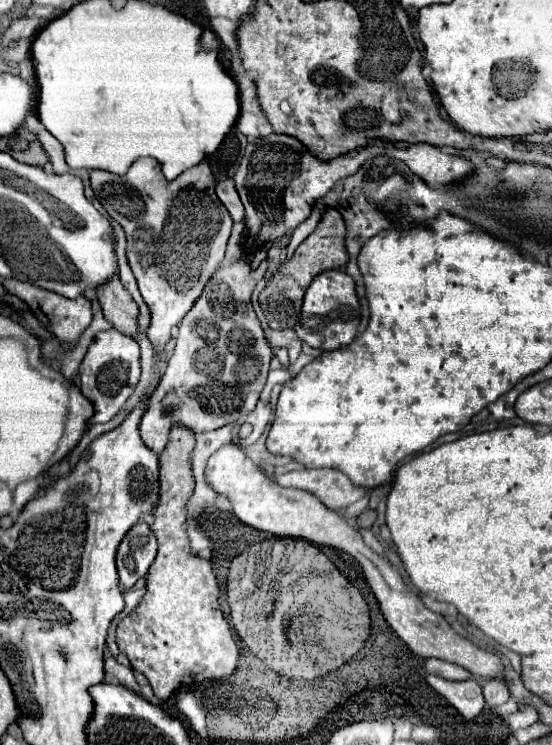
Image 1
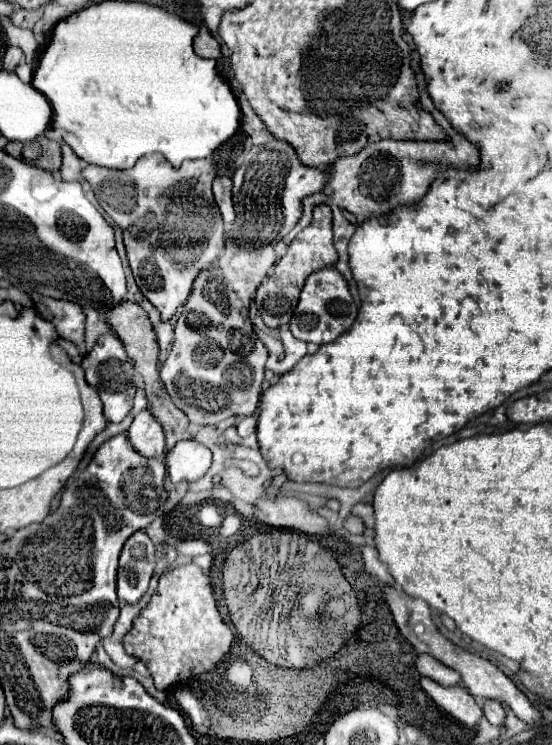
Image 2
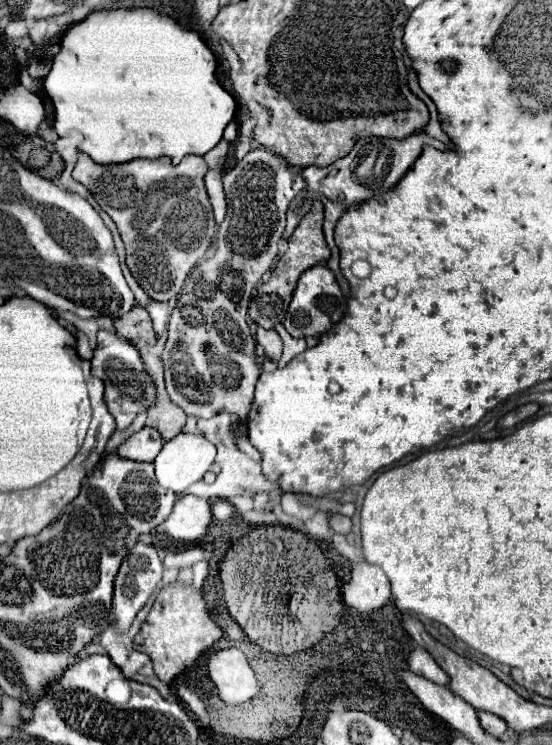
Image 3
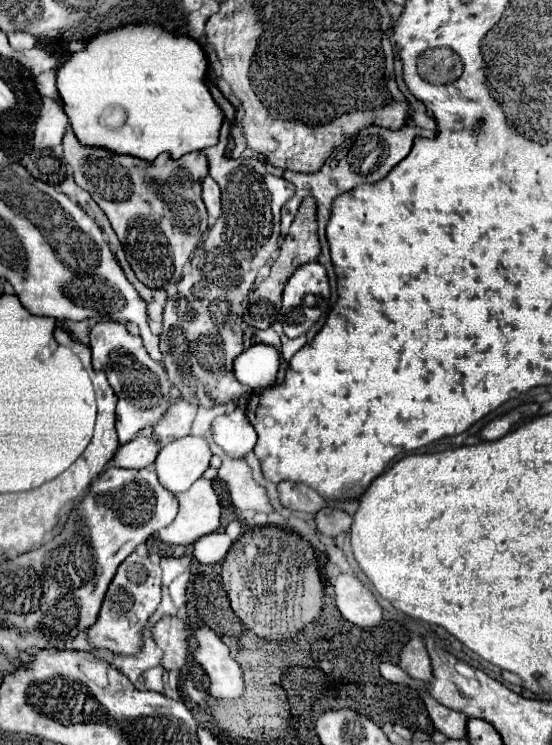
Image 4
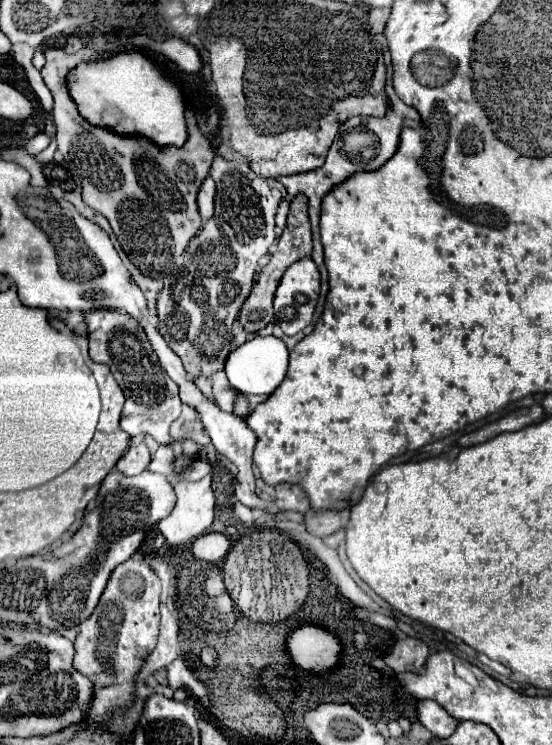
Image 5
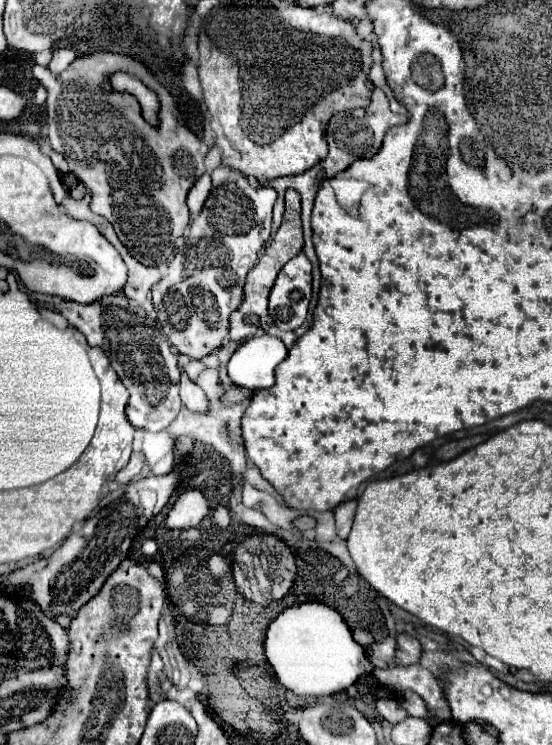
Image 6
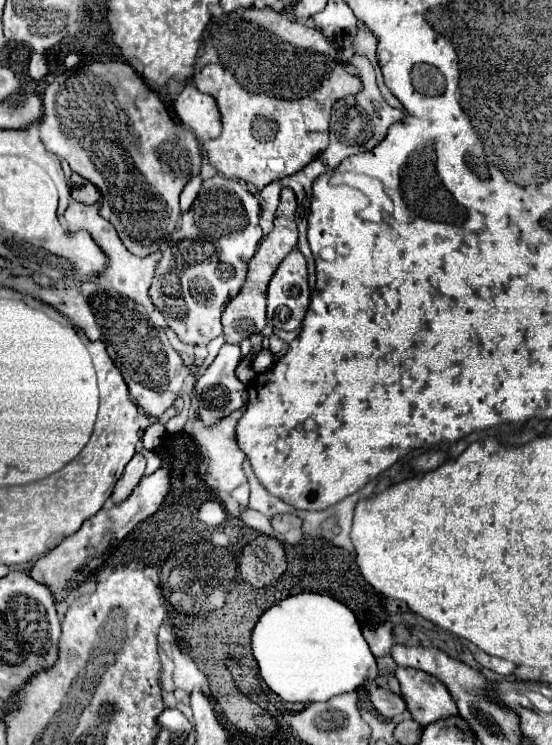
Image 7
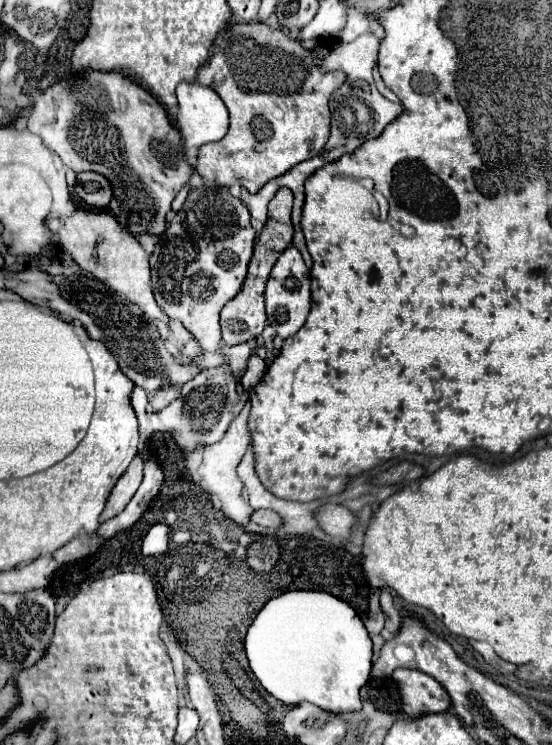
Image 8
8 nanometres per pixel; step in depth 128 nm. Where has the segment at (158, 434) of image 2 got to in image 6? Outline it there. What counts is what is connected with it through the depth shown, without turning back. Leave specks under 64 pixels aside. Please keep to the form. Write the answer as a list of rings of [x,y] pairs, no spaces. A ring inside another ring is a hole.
[[[134,452],[132,458],[130,458],[130,462],[128,462],[128,466],[124,470],[120,470],[120,474],[116,476],[116,482],[120,486],[126,486],[132,478],[136,478],[142,472],[142,468],[144,468],[144,456],[138,454],[138,452]]]

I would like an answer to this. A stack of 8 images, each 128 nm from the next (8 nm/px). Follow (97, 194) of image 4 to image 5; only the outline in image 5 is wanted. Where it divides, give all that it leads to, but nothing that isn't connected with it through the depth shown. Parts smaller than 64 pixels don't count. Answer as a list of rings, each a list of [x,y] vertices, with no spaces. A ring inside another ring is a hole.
[[[48,48],[44,54],[46,64],[40,74],[54,98],[52,118],[56,124],[58,152],[64,156],[62,164],[80,180],[84,202],[108,218],[132,264],[138,270],[160,270],[160,254],[182,254],[188,240],[202,224],[196,208],[196,194],[216,156],[212,144],[200,132],[190,110],[186,110],[184,116],[188,124],[188,140],[182,148],[160,148],[148,138],[124,136],[110,128],[88,124],[68,92],[68,72],[94,58],[112,58],[114,52],[82,48],[68,56],[60,48]]]

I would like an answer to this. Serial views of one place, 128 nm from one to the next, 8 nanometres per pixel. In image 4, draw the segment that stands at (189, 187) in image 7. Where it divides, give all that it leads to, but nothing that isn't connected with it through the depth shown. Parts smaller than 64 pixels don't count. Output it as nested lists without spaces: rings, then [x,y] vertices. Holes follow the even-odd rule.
[[[206,176],[202,182],[202,200],[206,204],[210,220],[216,220],[220,216],[220,188],[210,176]]]

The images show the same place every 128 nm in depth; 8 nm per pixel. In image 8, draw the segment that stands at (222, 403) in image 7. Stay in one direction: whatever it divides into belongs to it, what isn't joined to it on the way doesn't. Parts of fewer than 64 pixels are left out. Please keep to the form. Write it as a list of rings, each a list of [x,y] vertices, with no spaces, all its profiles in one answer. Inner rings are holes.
[[[220,366],[202,370],[190,382],[186,382],[180,388],[180,396],[160,412],[146,412],[146,392],[140,386],[136,386],[132,392],[132,406],[142,428],[148,428],[150,432],[172,434],[180,452],[190,454],[196,448],[204,444],[214,444],[216,440],[220,440],[220,436],[224,436],[230,420],[242,410],[246,396],[248,394],[244,392],[242,384],[232,376],[228,366]]]

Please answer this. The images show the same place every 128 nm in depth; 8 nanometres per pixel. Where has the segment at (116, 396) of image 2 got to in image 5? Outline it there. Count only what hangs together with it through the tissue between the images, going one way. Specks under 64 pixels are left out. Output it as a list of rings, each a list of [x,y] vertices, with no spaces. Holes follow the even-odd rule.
[[[112,308],[84,312],[84,322],[88,326],[90,358],[110,366],[116,382],[124,390],[126,404],[122,410],[122,428],[130,436],[148,434],[158,444],[174,444],[168,430],[170,424],[180,416],[182,402],[178,398],[178,386],[162,370],[144,328],[138,324],[138,320],[134,320],[134,316],[128,316],[126,312],[112,312]]]

